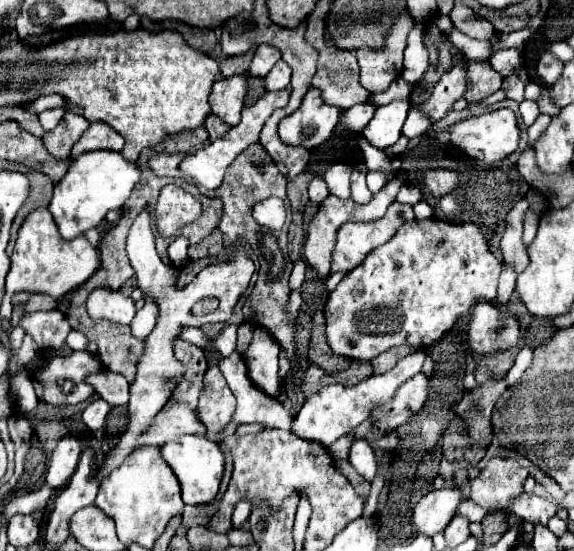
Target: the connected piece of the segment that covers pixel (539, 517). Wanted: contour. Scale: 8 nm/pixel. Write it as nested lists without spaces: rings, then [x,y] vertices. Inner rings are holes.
[[[520,494],[518,500],[512,504],[512,512],[522,518],[524,522],[530,522],[530,524],[542,524],[546,526],[548,520],[556,514],[556,506],[550,502],[550,500],[544,500],[540,496],[534,496],[534,494]]]

